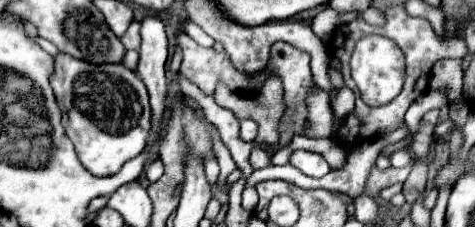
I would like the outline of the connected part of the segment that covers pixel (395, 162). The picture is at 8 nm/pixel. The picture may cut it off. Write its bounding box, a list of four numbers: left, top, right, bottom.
[390,147,410,167]

